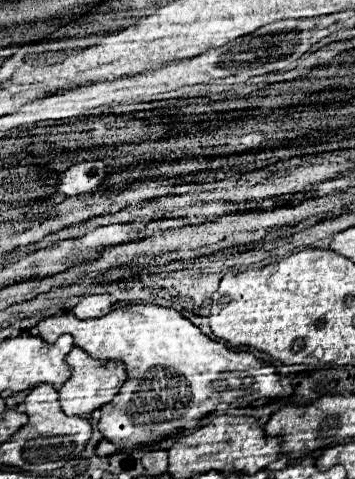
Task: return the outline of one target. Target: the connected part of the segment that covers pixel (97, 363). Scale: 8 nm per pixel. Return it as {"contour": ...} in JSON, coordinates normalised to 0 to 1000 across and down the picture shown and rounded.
{"contour":[[[217,722],[194,735],[189,756],[206,768],[206,785],[166,814],[166,839],[172,839],[172,852],[177,852],[177,860],[189,868],[256,864],[262,856],[307,843],[318,835],[318,827],[335,818],[335,810],[346,806],[346,797],[358,793],[358,777],[352,777],[352,760],[346,756],[268,752],[239,731],[228,731]]]}

